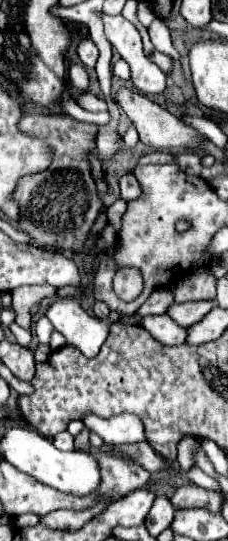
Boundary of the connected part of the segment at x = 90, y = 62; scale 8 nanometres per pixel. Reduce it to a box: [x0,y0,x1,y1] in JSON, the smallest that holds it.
[77,38,99,68]

